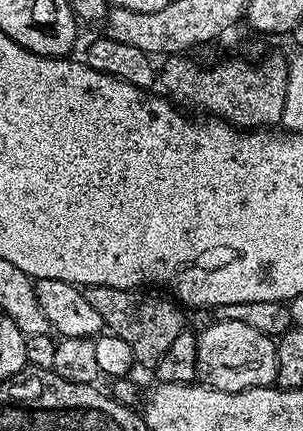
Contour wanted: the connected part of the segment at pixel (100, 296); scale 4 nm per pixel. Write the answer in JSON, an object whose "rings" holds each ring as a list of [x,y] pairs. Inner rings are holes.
{"rings":[[[88,286],[84,290],[88,304],[100,315],[103,327],[109,333],[120,336],[132,348],[132,356],[139,367],[157,367],[158,361],[172,348],[176,336],[184,329],[182,323],[183,307],[169,297],[157,298],[157,293],[145,289],[108,288],[107,286]]]}

